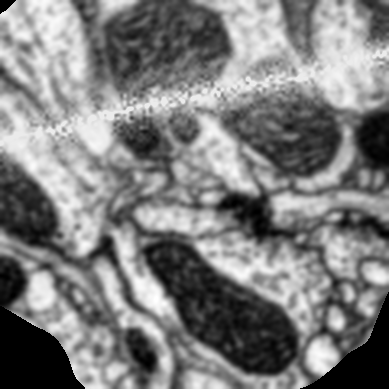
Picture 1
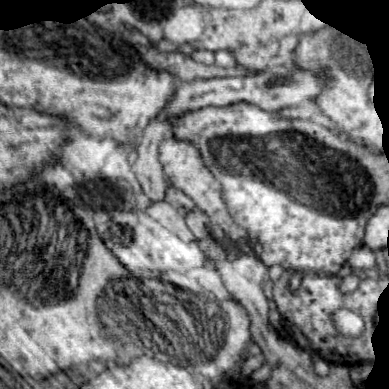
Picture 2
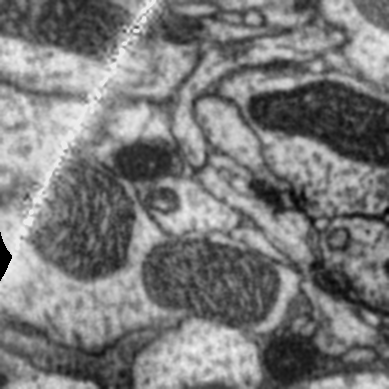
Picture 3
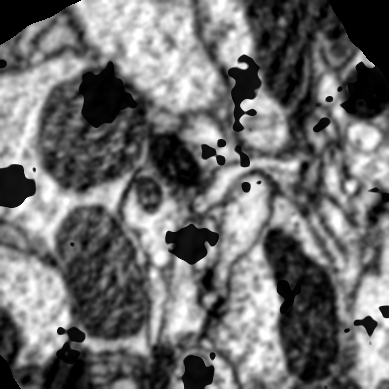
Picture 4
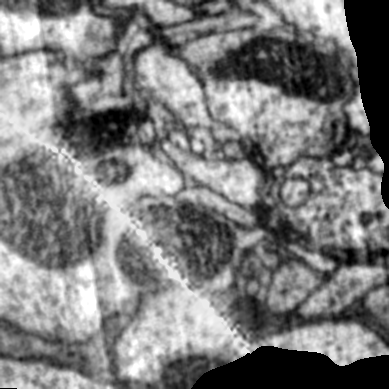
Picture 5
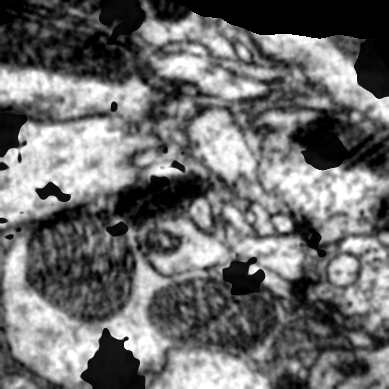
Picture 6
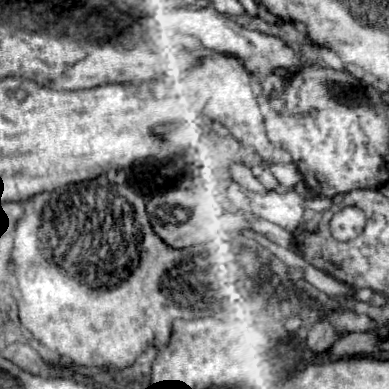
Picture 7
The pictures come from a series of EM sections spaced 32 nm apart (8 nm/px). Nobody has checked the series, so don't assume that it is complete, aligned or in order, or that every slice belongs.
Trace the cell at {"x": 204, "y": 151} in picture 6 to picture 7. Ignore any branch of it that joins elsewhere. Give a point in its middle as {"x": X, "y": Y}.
{"x": 221, "y": 84}

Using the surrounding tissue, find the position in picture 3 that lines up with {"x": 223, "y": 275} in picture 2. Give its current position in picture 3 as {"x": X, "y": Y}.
{"x": 269, "y": 232}

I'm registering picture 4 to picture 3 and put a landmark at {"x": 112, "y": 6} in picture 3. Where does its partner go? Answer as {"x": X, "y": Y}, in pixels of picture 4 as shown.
{"x": 313, "y": 56}

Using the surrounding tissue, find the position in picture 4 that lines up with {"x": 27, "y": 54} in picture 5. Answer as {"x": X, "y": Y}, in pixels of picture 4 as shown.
{"x": 218, "y": 69}

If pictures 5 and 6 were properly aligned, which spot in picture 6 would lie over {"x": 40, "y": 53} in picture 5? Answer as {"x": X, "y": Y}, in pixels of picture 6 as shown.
{"x": 97, "y": 119}

